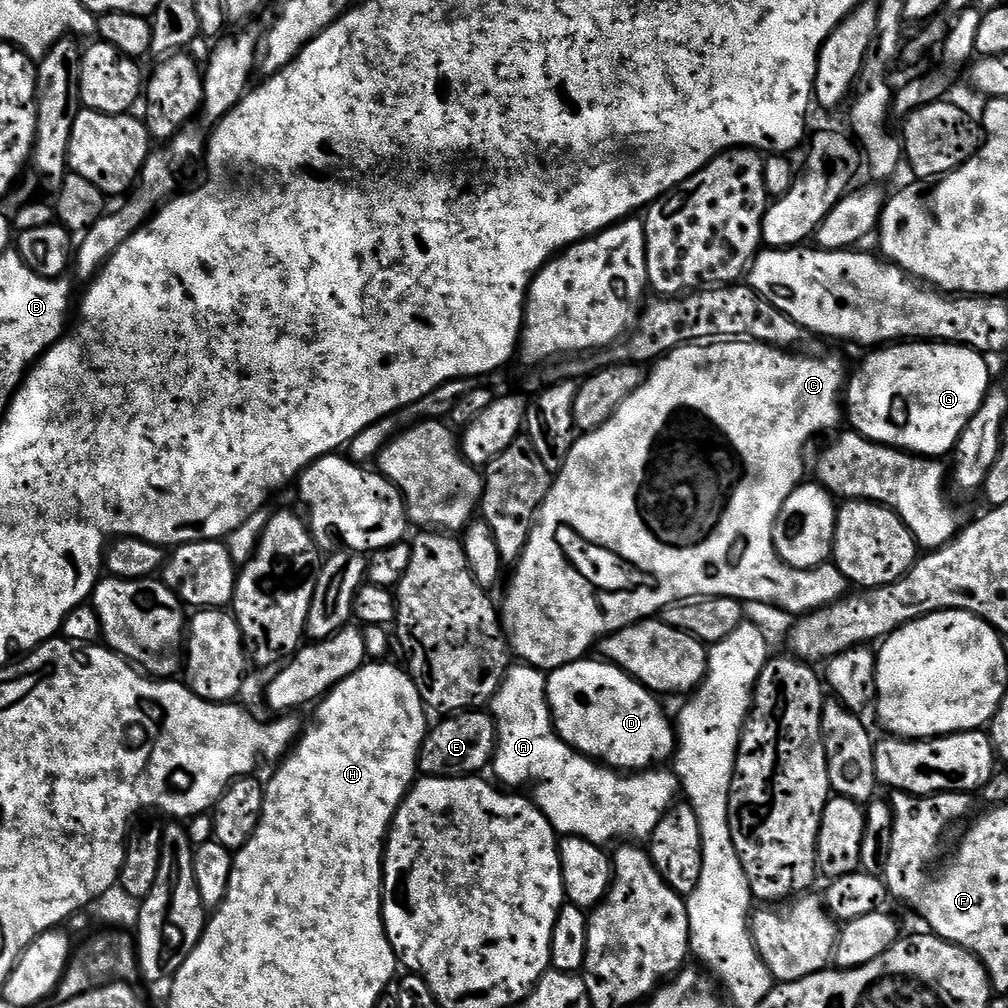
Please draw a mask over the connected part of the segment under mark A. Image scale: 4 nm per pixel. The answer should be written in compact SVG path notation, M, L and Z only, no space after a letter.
M527 662L509 667L499 690L490 701L490 715L496 722L496 754L490 765L491 771L496 771L495 779L501 785L509 784L504 786L512 790L528 790L524 788L532 784L531 799L561 837L581 836L586 842L601 846L608 846L612 839L620 840L616 842L651 841L658 822L662 822L664 815L673 808L681 795L680 780L675 771L668 769L667 772L667 767L653 766L643 772L625 774L571 748L557 734L556 723L552 721L547 675Z

